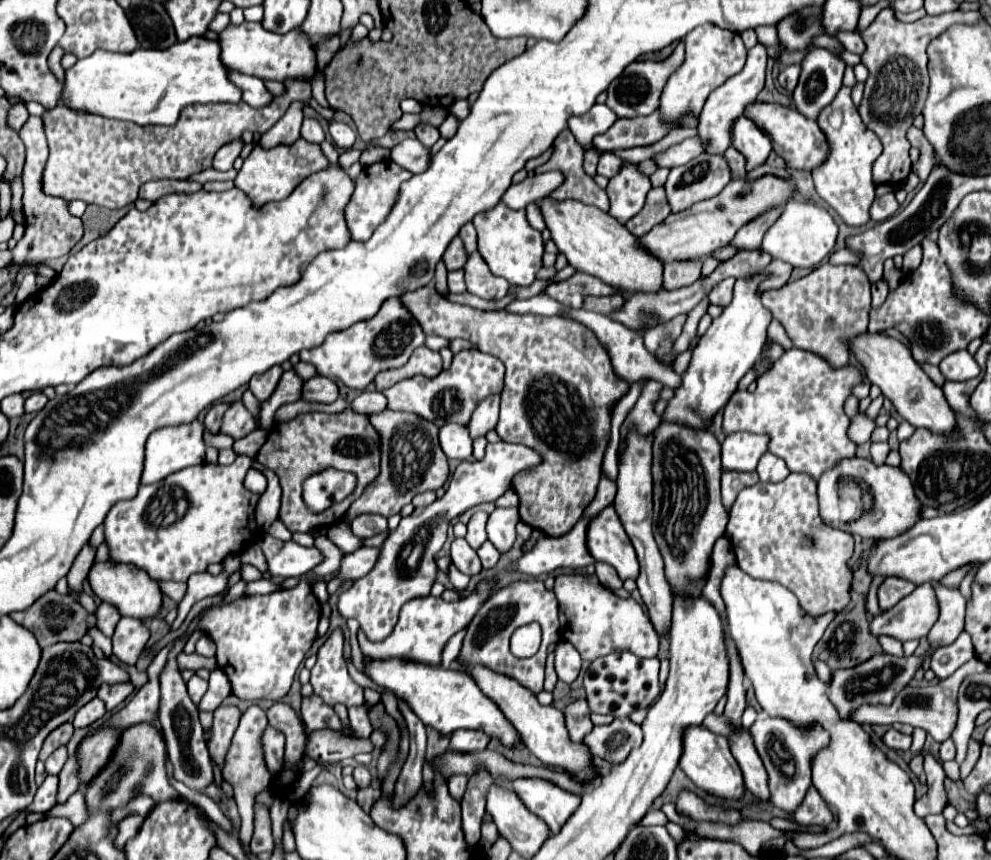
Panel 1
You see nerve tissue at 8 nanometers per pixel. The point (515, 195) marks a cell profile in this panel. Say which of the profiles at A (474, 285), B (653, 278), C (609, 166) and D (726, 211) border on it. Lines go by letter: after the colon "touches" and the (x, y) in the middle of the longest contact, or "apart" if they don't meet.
A: apart
B: touches (543, 197)
C: apart
D: apart

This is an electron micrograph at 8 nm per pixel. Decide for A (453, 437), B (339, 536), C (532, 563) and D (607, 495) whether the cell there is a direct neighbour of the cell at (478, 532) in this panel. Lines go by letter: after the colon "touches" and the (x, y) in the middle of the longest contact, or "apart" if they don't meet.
A: apart
B: apart
C: apart
D: apart

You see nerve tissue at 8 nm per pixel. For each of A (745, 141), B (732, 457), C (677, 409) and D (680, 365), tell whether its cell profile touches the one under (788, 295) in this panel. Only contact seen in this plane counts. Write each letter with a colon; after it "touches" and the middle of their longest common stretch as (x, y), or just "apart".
A: apart
B: apart
C: touches (764, 305)
D: apart

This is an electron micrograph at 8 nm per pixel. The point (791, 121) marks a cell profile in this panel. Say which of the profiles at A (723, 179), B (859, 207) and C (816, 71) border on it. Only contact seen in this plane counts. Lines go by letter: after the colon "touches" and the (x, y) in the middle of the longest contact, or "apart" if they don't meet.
A: apart
B: touches (826, 143)
C: touches (802, 113)

